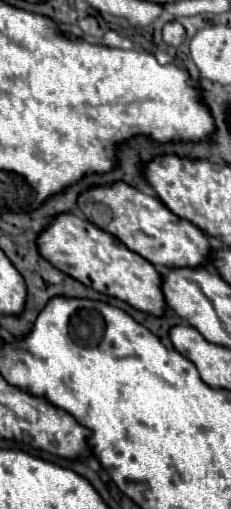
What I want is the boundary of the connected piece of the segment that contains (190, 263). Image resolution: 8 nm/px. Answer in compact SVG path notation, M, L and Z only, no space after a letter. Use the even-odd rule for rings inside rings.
M117 181L105 187L91 187L77 197L77 207L91 223L115 235L131 251L139 253L157 267L197 267L209 263L211 247L203 231L173 215L157 197L145 195L133 185Z

